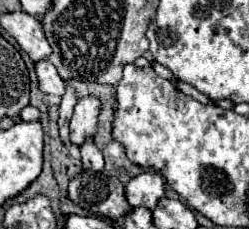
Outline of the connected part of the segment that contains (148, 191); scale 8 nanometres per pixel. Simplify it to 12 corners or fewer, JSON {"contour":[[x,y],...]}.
{"contour":[[143,172],[125,184],[127,202],[153,210],[165,196],[159,172]]}

